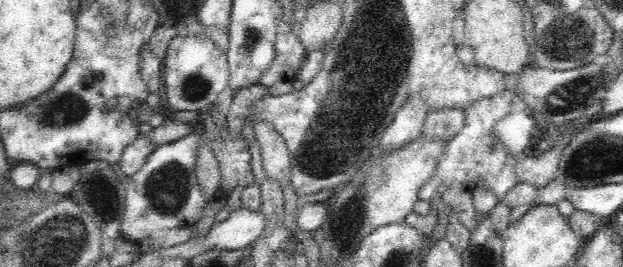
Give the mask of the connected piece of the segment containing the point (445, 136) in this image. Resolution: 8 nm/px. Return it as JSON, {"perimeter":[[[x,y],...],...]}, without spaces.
{"perimeter":[[[433,109],[425,118],[423,136],[439,142],[449,141],[463,129],[465,111],[461,109]]]}

